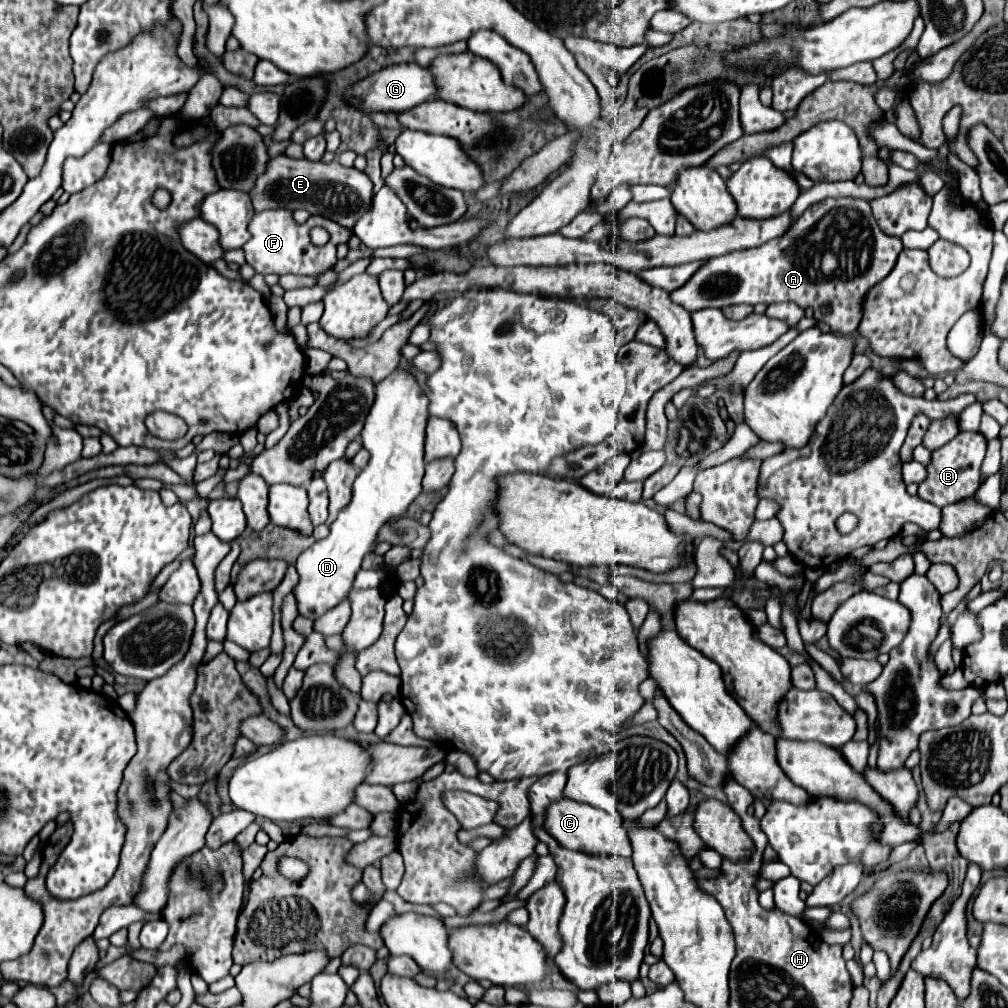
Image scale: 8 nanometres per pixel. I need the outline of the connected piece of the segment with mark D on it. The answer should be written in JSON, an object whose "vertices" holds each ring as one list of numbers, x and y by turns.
{"vertices":[[406,368,394,370,376,384,376,400,362,430,362,444,370,452,370,462,354,482,352,502,330,524,330,534,304,550,296,562,300,580,292,594,296,596,300,616,316,620,346,598,364,554,374,550,380,526,390,518,404,516,410,502,422,492,426,420,428,398,416,376]]}

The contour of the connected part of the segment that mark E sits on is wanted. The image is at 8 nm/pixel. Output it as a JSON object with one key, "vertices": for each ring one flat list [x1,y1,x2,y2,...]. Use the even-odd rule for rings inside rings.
{"vertices":[[276,156,270,158,266,172,258,176,250,198,252,206,256,212,268,210,268,208,288,208,288,210,298,210,304,208,310,214,320,214,326,216,344,228,354,228,356,220,368,212,372,206,372,182,370,178,356,170,356,168,346,168,340,166,336,160,330,164,322,162,312,162,312,160,294,160,288,156]]}

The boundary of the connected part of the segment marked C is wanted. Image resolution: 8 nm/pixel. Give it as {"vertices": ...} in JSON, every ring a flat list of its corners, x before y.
{"vertices":[[568,798,554,800,548,806,544,828,560,846,564,846,568,850,578,850,578,852,586,852,586,854,614,854,614,856,624,856,624,858,632,856,632,846,630,846,622,816,608,814,608,812,588,806,588,804,580,804,580,802,568,800]]}

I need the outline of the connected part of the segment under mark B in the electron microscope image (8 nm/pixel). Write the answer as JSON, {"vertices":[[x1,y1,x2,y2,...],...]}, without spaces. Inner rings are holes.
{"vertices":[[958,432,958,436,952,442,932,452,932,458,926,466,928,476,918,484,918,496,938,508,944,508,948,504,972,496,978,490,978,474,984,454,986,454,986,438,980,432]]}

